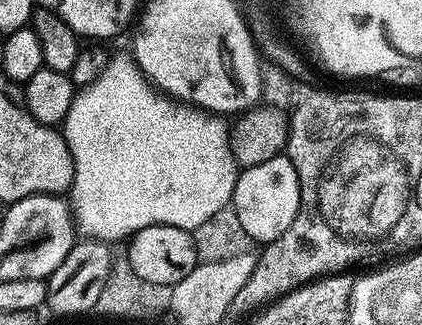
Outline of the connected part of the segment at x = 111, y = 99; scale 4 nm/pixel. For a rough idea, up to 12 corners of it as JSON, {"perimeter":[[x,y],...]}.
{"perimeter":[[115,55],[61,124],[84,236],[194,231],[228,124]]}

